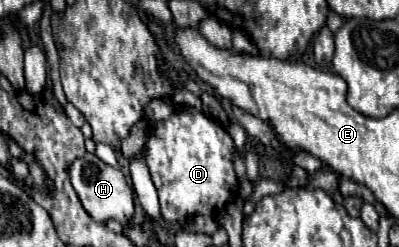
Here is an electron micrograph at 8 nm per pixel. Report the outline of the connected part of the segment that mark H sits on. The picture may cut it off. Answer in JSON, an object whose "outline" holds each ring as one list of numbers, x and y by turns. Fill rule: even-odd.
{"outline":[[84,154,82,158,74,160,74,166,70,168,70,180,72,186,84,206,84,210,96,220,106,222,110,218,118,220,120,224,128,224,134,214,134,190,126,182,126,176,120,168,112,168,104,164,96,154]]}

